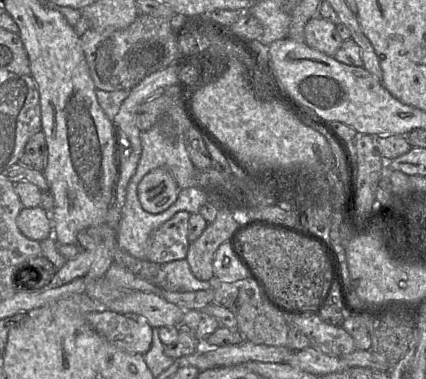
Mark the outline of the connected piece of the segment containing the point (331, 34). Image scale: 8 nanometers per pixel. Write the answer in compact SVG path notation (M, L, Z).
M319 16L312 17L304 26L303 41L311 48L333 57L342 45L336 24Z

